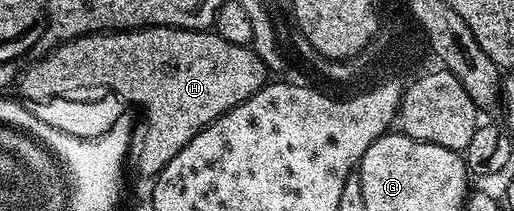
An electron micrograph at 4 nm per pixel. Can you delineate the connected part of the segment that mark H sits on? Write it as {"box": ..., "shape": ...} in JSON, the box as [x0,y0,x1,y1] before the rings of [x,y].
{"box":[16,26,268,180],"shape":[[[143,26],[136,30],[119,30],[117,32],[99,32],[97,34],[86,34],[82,38],[74,38],[70,42],[64,42],[56,49],[35,57],[35,62],[31,64],[27,70],[23,69],[16,79],[16,90],[19,90],[23,99],[43,99],[51,98],[56,92],[74,92],[77,86],[106,86],[109,93],[117,95],[123,103],[131,102],[134,106],[142,109],[142,122],[140,120],[133,123],[133,134],[130,140],[128,162],[134,170],[142,178],[147,180],[153,179],[168,164],[168,160],[172,160],[172,156],[176,156],[176,152],[180,152],[180,148],[184,148],[189,142],[202,131],[205,126],[210,126],[220,116],[224,116],[232,107],[238,106],[244,100],[248,100],[253,94],[267,85],[268,71],[264,63],[257,57],[250,46],[237,46],[228,40],[224,40],[216,32],[205,30],[181,30],[175,26]]]}

